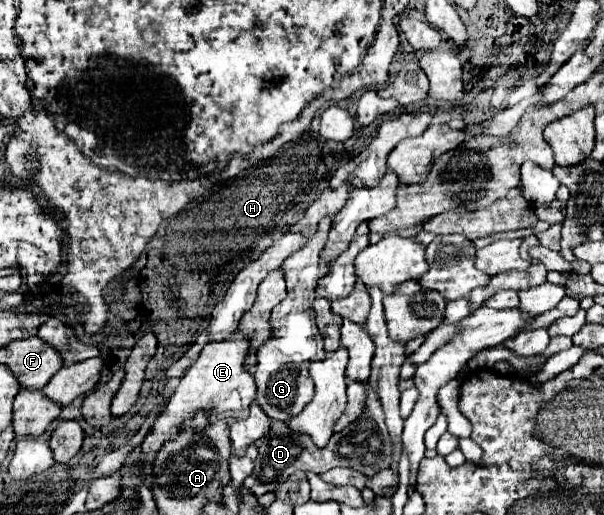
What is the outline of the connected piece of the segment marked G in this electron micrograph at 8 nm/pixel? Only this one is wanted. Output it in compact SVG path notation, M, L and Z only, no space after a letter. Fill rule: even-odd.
M330 217L322 219L318 231L306 241L306 245L302 249L294 251L294 255L290 255L284 261L282 269L284 269L288 297L278 307L274 307L272 317L270 317L272 337L256 353L258 355L258 363L254 365L254 369L256 369L254 377L256 377L256 385L258 385L256 403L264 409L264 413L268 417L280 419L286 423L312 401L314 383L308 373L310 361L320 361L326 357L324 341L314 323L312 301L314 301L314 289L316 289L318 279L324 277L330 267L320 257L320 253L326 245L326 239L328 239L330 225L332 225Z

